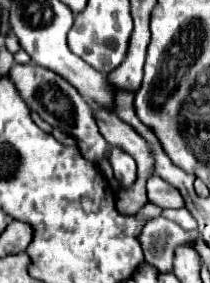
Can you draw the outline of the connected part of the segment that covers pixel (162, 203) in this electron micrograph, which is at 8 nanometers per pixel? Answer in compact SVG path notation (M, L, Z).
M152 176L146 188L148 188L148 200L160 208L182 208L184 206L180 192L158 176Z

